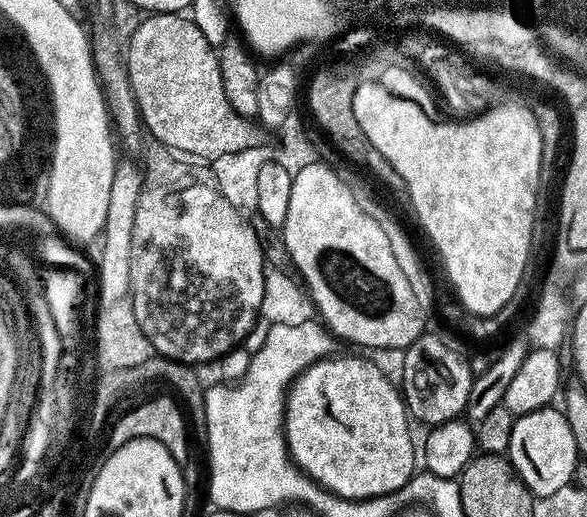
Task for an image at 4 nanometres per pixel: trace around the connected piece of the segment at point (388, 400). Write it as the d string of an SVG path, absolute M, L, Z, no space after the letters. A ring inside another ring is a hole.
M337 356L317 360L312 367L305 368L290 386L286 398L286 418L284 421L286 446L290 458L311 480L322 485L326 491L335 492L337 496L343 496L346 500L371 500L374 496L388 496L391 492L399 492L416 472L414 466L416 440L414 444L414 436L410 433L412 417L406 410L406 401L401 391L396 387L395 381L382 373L370 359L361 358L361 360L357 360L354 356Z

